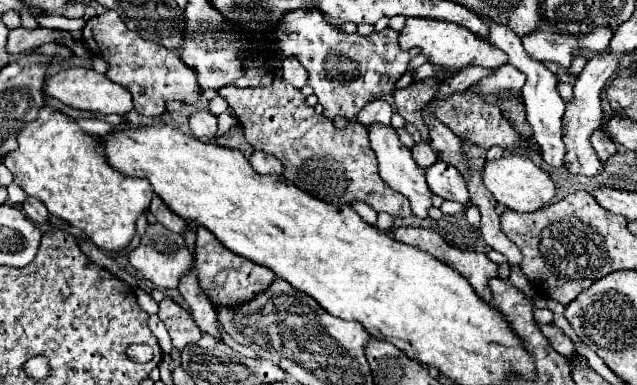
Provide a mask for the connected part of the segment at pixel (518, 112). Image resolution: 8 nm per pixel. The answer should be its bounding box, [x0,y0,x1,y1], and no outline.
[471,63,533,139]

